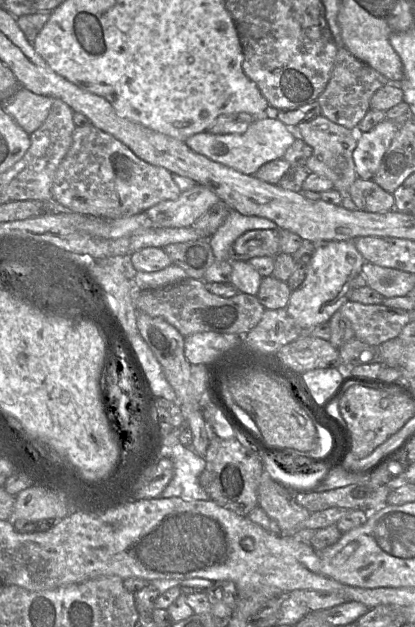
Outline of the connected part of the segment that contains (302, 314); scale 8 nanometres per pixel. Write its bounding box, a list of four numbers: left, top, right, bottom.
[286,240,365,332]

